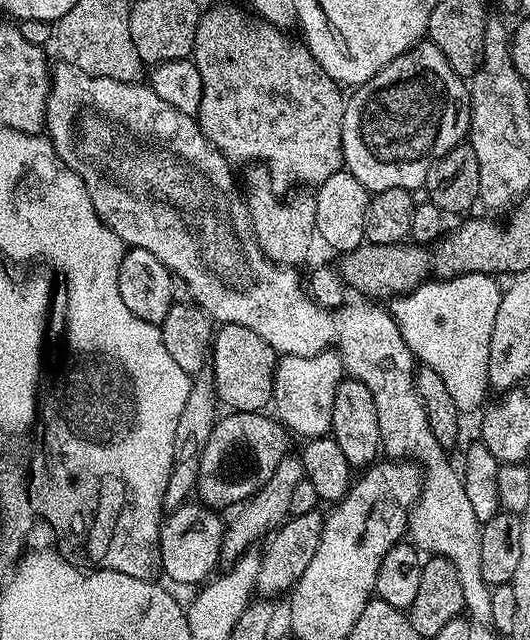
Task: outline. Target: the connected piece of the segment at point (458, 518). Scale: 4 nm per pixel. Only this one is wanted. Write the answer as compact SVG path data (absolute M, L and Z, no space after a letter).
M62 61L56 62L53 67L53 78L51 80L51 91L47 95L47 118L45 120L45 131L49 136L52 145L55 147L57 157L69 169L73 169L73 173L77 173L81 177L81 181L85 185L85 189L89 193L89 197L93 201L93 209L101 216L104 223L109 229L113 229L113 233L117 233L117 237L121 237L121 241L128 247L137 249L149 249L149 253L153 253L153 257L157 257L157 261L161 261L161 265L165 265L172 275L181 277L181 281L185 281L185 285L189 289L191 299L198 306L202 307L216 324L236 323L237 325L245 325L245 329L253 329L253 333L257 333L257 337L261 337L267 344L272 347L280 356L296 355L297 357L309 357L316 355L322 351L332 347L339 352L339 357L343 362L344 372L350 378L361 381L365 385L365 389L369 389L369 393L373 393L373 405L377 407L377 425L379 426L379 441L381 451L384 456L390 457L392 460L399 461L404 457L410 457L417 461L421 468L423 477L423 486L419 500L416 501L411 515L407 518L407 530L409 539L414 546L418 547L420 552L426 553L431 557L447 559L457 569L457 577L461 577L461 591L465 593L465 601L463 602L466 614L470 616L476 624L490 624L492 614L491 589L485 577L481 577L481 525L477 521L477 516L473 513L471 502L468 495L465 494L465 485L463 484L462 474L453 464L447 460L448 452L435 440L433 433L429 429L429 417L425 417L425 409L419 400L419 394L415 389L415 373L417 370L417 360L415 354L409 349L409 345L405 345L405 337L401 337L401 329L395 323L395 318L391 316L390 310L386 306L378 307L375 301L359 301L363 303L351 303L340 305L334 309L322 307L320 303L315 302L310 294L305 293L305 287L299 284L299 279L294 274L294 270L288 269L280 264L274 263L271 259L263 256L263 251L255 243L251 233L251 218L247 212L247 200L244 192L235 184L235 175L232 164L228 163L219 151L212 147L207 138L201 133L198 122L192 116L181 113L181 109L173 109L173 105L169 105L165 101L161 101L161 97L157 97L157 93L153 93L150 85L138 83L122 83L121 81L113 81L105 77L93 77L86 75L75 68L70 67L68 63Z

